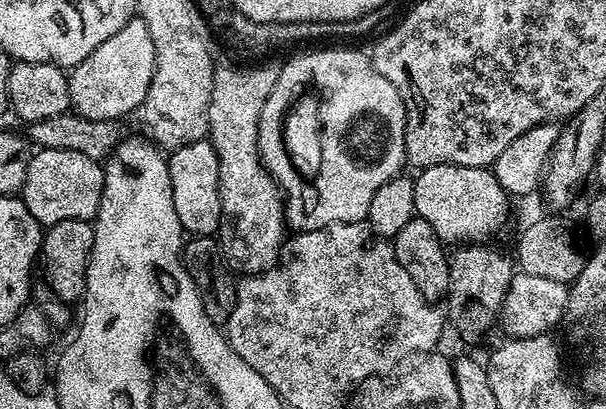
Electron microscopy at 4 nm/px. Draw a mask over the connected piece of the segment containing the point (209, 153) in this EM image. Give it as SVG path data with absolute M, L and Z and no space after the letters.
M208 139L191 142L189 145L183 145L181 148L172 149L168 153L167 159L169 161L169 173L171 174L171 198L175 202L175 214L179 214L179 222L182 229L186 233L193 236L213 236L217 229L221 226L221 203L219 202L219 158L215 154L213 145L209 143Z

